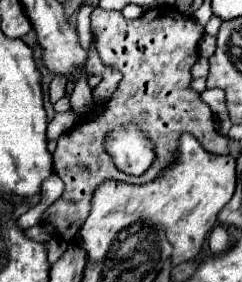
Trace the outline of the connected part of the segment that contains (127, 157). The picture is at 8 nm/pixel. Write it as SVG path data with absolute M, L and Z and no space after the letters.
M122 127L108 135L108 153L114 163L130 175L142 175L154 161L154 147L140 135L138 127Z

